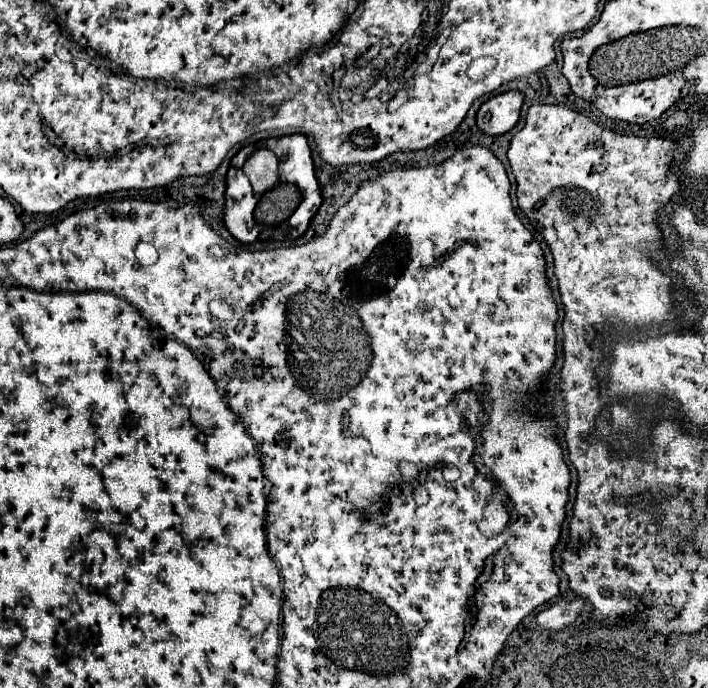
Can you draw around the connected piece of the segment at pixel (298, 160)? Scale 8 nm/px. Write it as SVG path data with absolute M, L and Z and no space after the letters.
M286 135L286 137L278 137L278 139L268 139L268 141L262 141L262 143L266 143L266 147L270 151L274 151L274 155L280 159L278 179L284 181L284 183L294 183L300 189L300 193L302 193L302 203L292 213L292 217L286 221L286 227L288 227L290 235L296 239L296 237L300 237L306 231L310 219L314 217L314 213L318 211L318 207L322 203L320 185L318 185L318 179L316 179L316 173L314 173L314 163L312 163L312 157L310 157L308 141L306 141L304 135Z

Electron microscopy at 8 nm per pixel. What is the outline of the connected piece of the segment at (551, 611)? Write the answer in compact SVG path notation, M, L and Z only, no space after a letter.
M572 599L572 601L558 601L552 603L550 607L546 607L544 611L538 613L538 625L542 629L550 629L550 631L560 631L564 627L568 627L570 623L574 623L574 619L580 615L584 607L582 599Z

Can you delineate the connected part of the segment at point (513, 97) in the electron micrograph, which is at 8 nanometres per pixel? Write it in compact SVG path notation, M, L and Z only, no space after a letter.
M506 91L490 97L478 109L476 123L486 135L504 135L520 119L524 95L520 91Z

